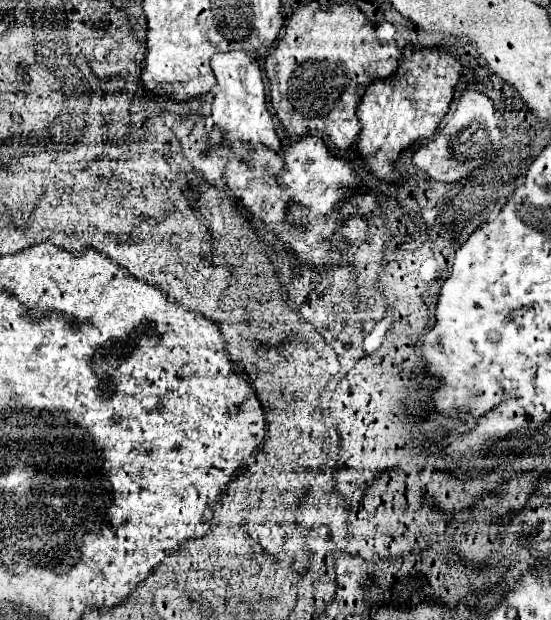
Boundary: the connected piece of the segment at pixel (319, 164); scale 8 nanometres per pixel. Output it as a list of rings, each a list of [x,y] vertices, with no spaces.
[[[304,136],[296,144],[284,146],[280,156],[286,162],[284,174],[280,174],[280,186],[290,190],[294,200],[306,208],[312,206],[330,206],[334,208],[346,194],[356,194],[354,190],[360,186],[358,178],[354,176],[350,164],[346,160],[336,158],[320,138]]]

